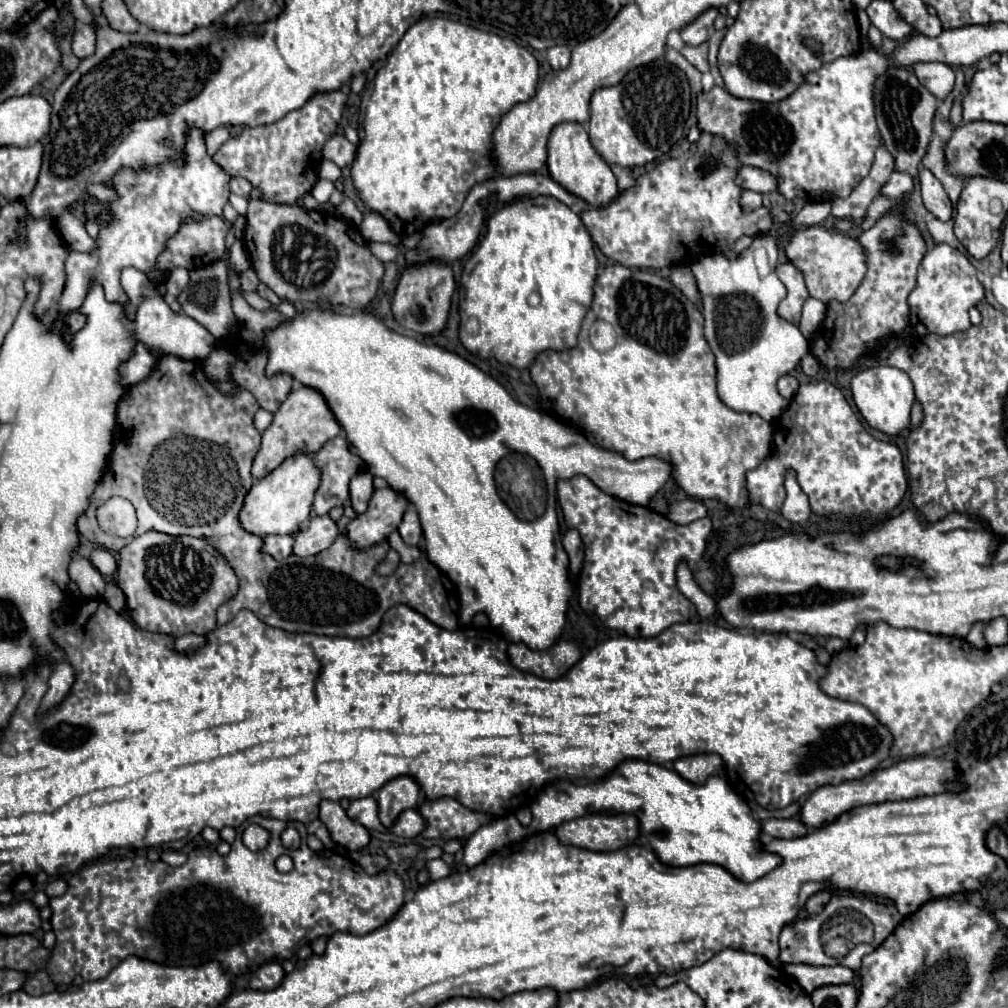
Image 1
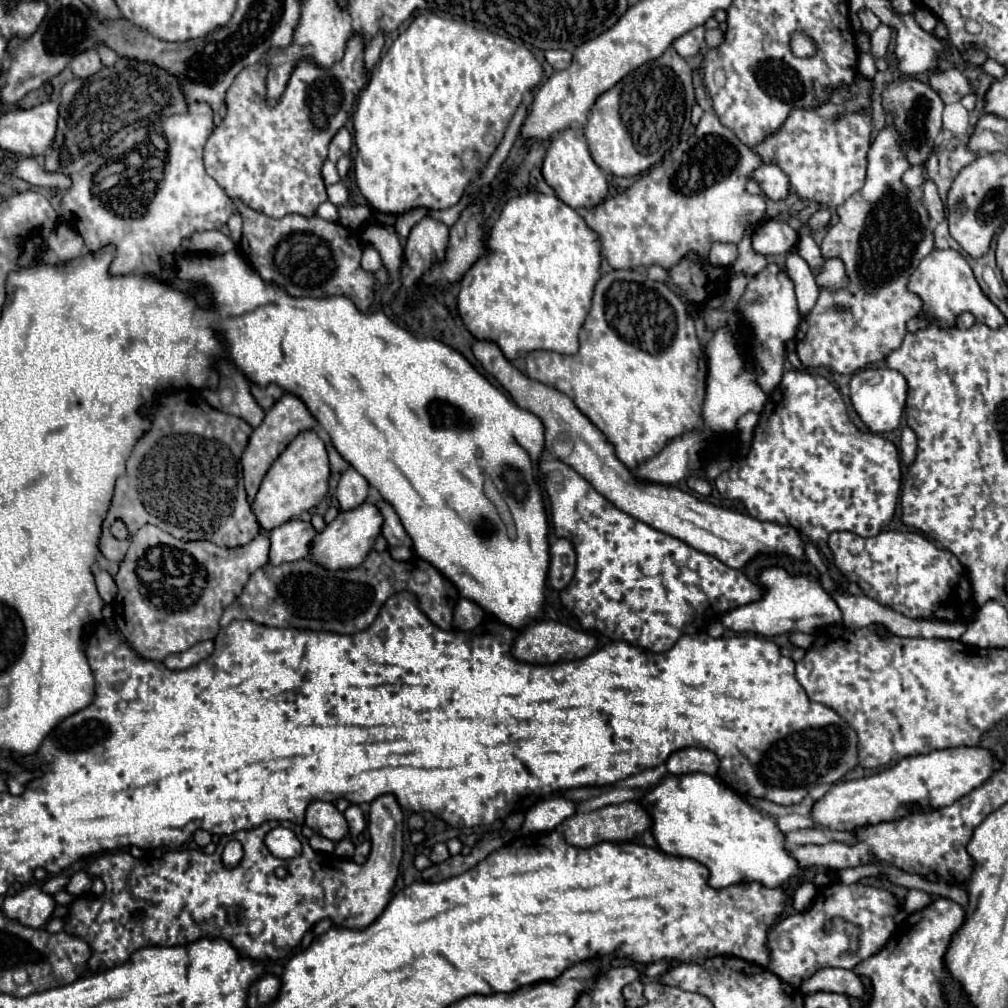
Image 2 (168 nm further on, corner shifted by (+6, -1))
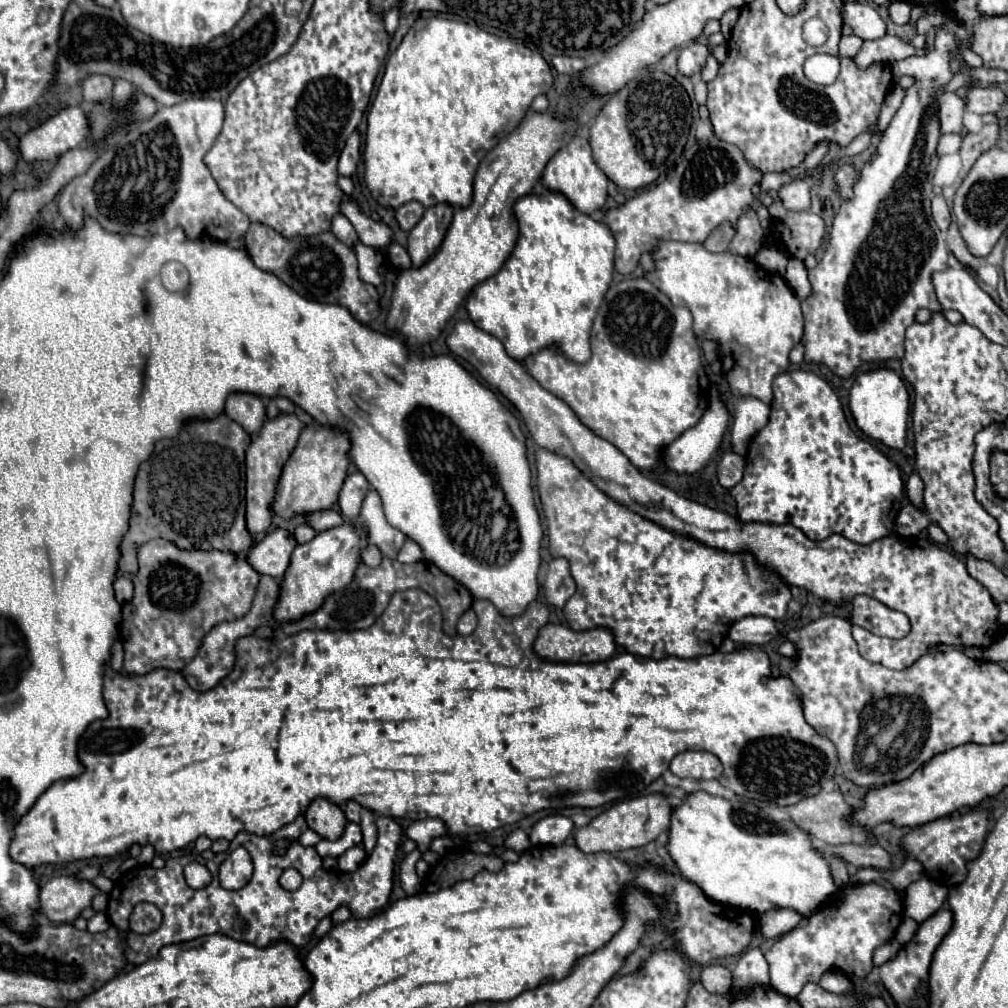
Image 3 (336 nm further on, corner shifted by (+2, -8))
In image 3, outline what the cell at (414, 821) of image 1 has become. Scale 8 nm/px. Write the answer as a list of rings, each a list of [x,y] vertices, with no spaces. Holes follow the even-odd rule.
[[[422,819],[422,821],[414,821],[408,829],[406,835],[418,843],[418,849],[424,853],[434,837],[442,837],[448,835],[442,819]]]

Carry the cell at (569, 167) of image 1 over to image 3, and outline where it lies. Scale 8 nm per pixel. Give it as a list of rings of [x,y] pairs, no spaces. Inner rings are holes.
[[[574,135],[572,141],[562,147],[560,151],[556,151],[556,155],[548,161],[546,169],[544,169],[544,177],[542,177],[542,183],[546,189],[550,191],[556,191],[556,193],[562,193],[566,195],[566,199],[582,213],[592,213],[596,209],[602,209],[606,205],[606,197],[608,197],[608,179],[606,175],[598,169],[598,165],[594,163],[592,159],[592,151],[590,151],[590,145],[588,145],[588,139],[580,137],[580,135]]]

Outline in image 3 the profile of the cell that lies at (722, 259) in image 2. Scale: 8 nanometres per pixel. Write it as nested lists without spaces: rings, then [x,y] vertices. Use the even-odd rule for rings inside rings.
[[[720,225],[720,227],[714,229],[712,235],[704,241],[704,247],[706,247],[708,251],[712,251],[712,253],[726,251],[732,237],[734,237],[734,229],[732,229],[730,225]]]

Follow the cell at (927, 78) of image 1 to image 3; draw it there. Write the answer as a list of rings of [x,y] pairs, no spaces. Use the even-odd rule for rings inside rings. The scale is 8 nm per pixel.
[[[968,87],[968,99],[966,99],[966,111],[984,115],[984,113],[996,113],[1000,105],[1004,103],[1006,95],[998,87]]]

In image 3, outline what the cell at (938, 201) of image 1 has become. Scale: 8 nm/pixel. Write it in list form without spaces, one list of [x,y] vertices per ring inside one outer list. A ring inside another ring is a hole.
[[[936,195],[936,197],[932,199],[932,217],[934,217],[934,221],[938,223],[938,227],[940,227],[942,231],[948,229],[948,225],[950,225],[950,211],[948,211],[946,201],[944,201],[942,195]]]

